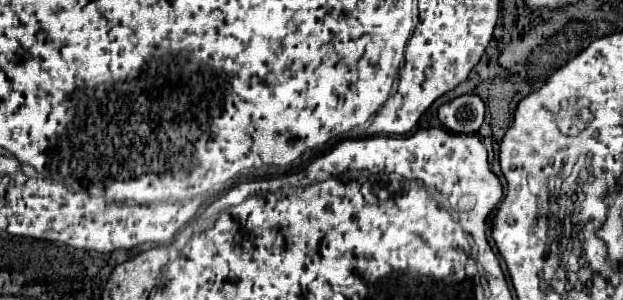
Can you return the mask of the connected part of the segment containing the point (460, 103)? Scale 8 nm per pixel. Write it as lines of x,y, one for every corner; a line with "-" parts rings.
460,95
438,107
438,119
452,133
476,133
484,121
484,103
478,95

